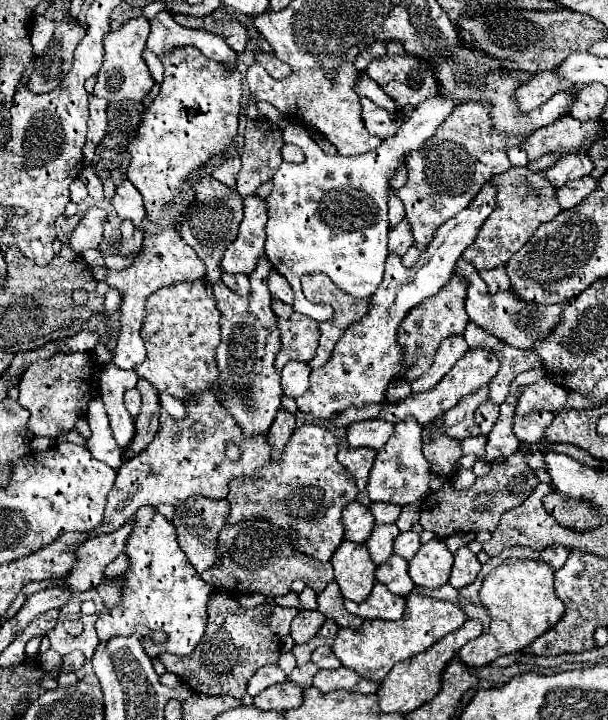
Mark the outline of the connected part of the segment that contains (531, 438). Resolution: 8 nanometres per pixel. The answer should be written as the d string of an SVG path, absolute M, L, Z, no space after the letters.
M533 412L533 416L527 416L527 420L517 420L513 424L513 432L519 438L519 442L539 442L545 436L547 426L555 418L553 412Z

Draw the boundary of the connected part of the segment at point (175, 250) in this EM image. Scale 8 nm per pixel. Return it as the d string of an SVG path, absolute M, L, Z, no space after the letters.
M165 228L159 234L145 234L141 258L137 258L125 270L109 271L105 281L111 288L119 290L119 294L121 294L121 308L119 308L119 314L121 314L119 324L121 326L117 332L117 342L115 342L115 352L113 352L113 362L119 368L134 369L147 356L145 346L139 344L141 342L139 328L146 316L145 303L149 294L157 292L163 286L171 286L177 280L197 280L197 278L205 278L205 264L195 254L195 250L191 246L187 246L173 228Z

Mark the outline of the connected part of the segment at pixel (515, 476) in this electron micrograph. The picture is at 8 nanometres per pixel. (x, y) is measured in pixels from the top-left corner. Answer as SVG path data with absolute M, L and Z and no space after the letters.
M521 444L507 460L491 462L489 474L477 478L469 490L453 490L445 484L439 492L431 492L421 504L421 526L433 532L437 538L449 538L455 532L493 532L499 524L503 512L521 506L523 500L537 488L539 480L535 472L527 466L527 456L531 454L531 444Z

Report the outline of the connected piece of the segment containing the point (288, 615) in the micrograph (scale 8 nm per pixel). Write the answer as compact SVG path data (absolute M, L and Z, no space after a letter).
M281 604L273 606L273 612L265 616L265 624L269 624L269 628L277 634L277 636L285 636L289 634L289 626L291 620L297 616L297 608L285 608Z

